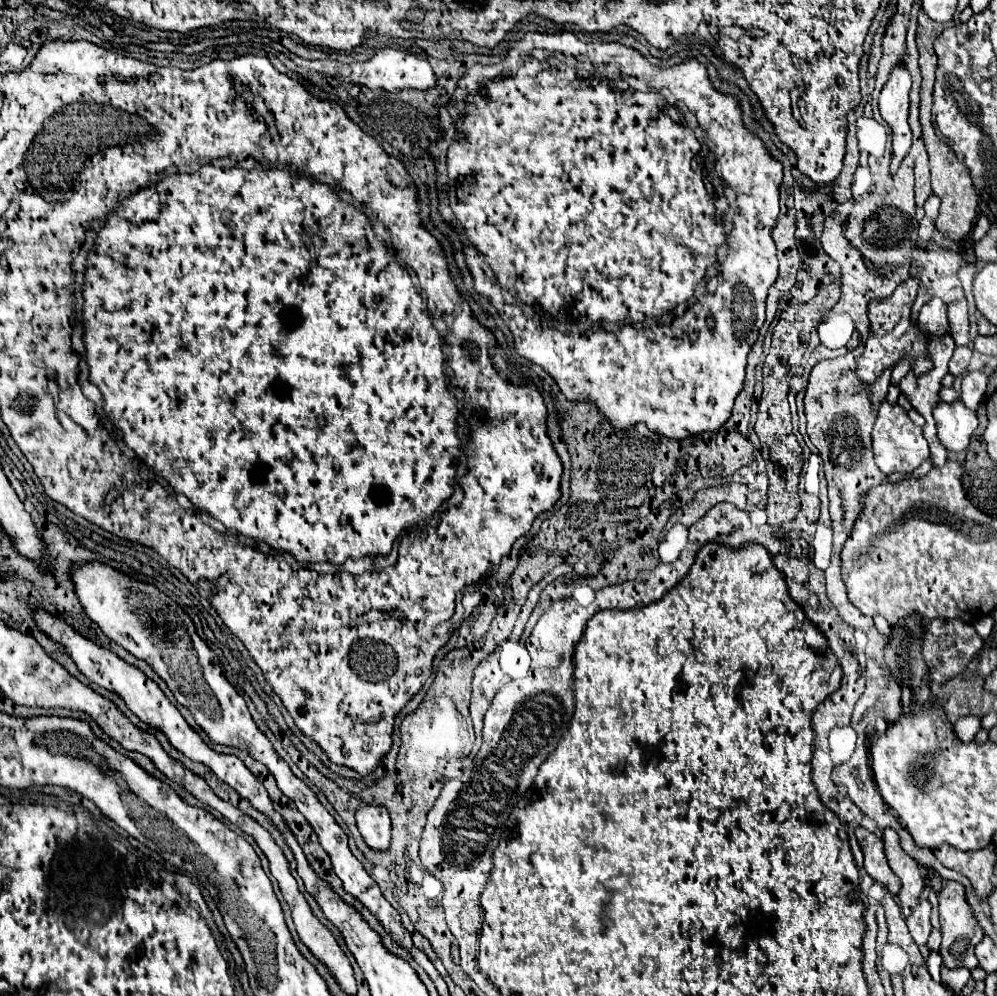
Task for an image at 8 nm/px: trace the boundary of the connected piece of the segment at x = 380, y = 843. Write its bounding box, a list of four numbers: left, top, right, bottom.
[355,805,391,851]

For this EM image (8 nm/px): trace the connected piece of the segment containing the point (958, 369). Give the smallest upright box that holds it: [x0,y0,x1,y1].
[949,345,973,375]

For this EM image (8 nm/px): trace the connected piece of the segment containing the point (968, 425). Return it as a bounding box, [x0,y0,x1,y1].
[933,401,977,451]

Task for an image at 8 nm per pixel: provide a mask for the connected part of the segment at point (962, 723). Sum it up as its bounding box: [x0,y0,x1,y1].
[953,715,981,743]

